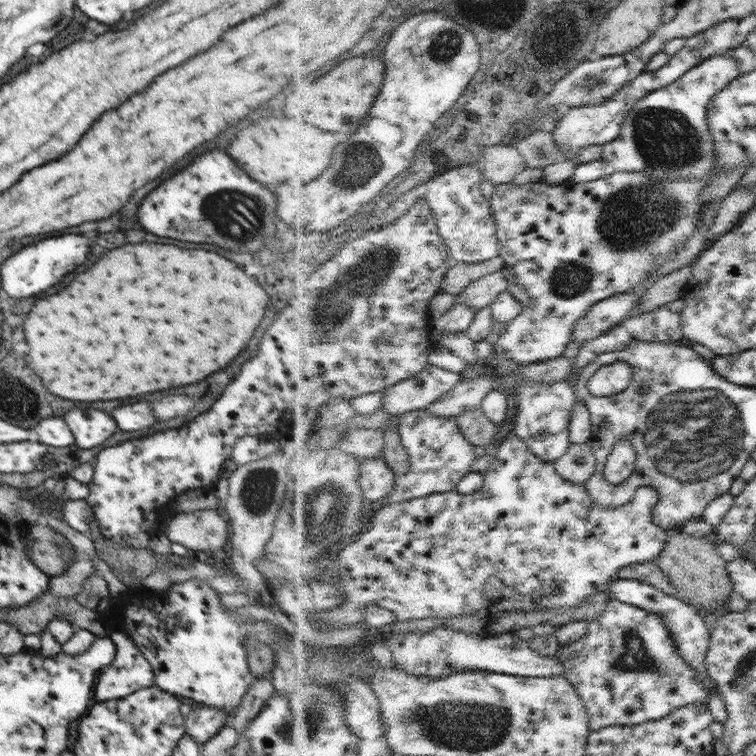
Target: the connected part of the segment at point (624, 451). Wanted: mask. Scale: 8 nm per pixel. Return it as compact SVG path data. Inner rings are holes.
M620 439L610 455L606 467L606 478L612 484L624 484L634 474L636 462L638 462L638 451L632 439Z

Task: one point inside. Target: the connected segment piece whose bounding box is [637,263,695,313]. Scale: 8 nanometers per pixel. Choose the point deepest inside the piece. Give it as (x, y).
(665, 290)

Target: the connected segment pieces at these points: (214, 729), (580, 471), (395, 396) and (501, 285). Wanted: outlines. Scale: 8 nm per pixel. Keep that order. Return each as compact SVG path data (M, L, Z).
M205 706L192 710L185 716L186 736L190 736L196 743L203 745L210 738L219 734L220 730L230 723L224 709Z
M594 441L572 443L566 456L556 462L558 471L578 485L588 484L598 469Z
M430 363L418 376L390 386L384 408L394 417L426 409L454 390L463 379L462 374Z
M501 269L494 274L484 276L474 283L470 283L464 293L459 296L464 297L466 301L470 301L470 305L474 306L474 309L478 312L494 304L502 293L508 291L510 284L509 277Z

